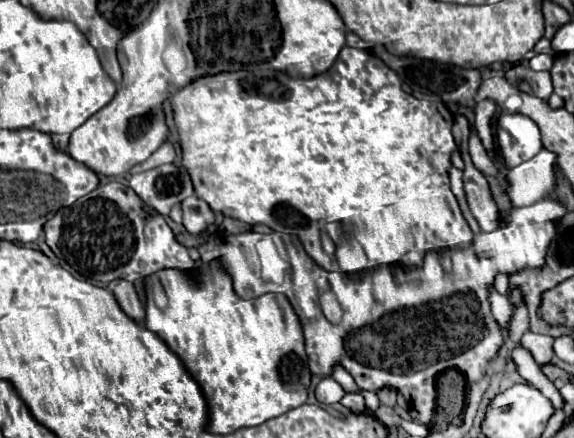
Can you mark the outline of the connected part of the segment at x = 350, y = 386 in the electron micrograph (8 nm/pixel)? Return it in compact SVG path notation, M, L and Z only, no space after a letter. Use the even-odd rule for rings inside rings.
M336 367L336 371L332 373L332 377L346 389L346 391L358 391L358 387L356 387L356 383L354 383L354 379L342 369L342 367Z

